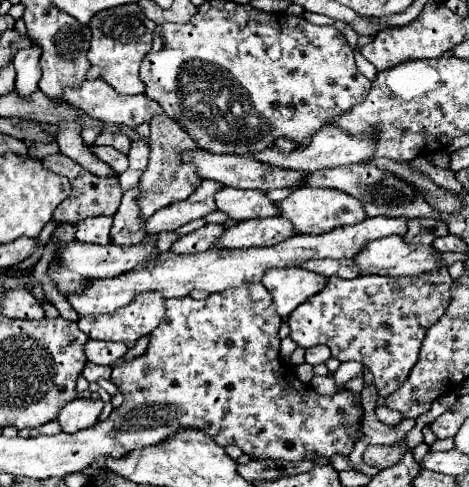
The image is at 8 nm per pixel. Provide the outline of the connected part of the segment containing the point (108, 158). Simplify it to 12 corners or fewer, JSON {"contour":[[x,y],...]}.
{"contour":[[100,146],[92,152],[106,162],[116,176],[128,168],[126,154],[116,148]]}

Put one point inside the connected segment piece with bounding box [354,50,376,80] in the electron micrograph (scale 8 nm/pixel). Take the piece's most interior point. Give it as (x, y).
(364, 67)

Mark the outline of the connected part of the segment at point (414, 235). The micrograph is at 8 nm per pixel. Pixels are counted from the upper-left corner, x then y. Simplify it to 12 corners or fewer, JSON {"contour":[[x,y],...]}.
{"contour":[[432,218],[408,220],[406,244],[432,244],[448,228]]}

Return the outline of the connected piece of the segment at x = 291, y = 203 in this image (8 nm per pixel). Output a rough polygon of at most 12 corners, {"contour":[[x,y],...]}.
{"contour":[[302,186],[276,202],[296,234],[312,236],[366,218],[332,188]]}

